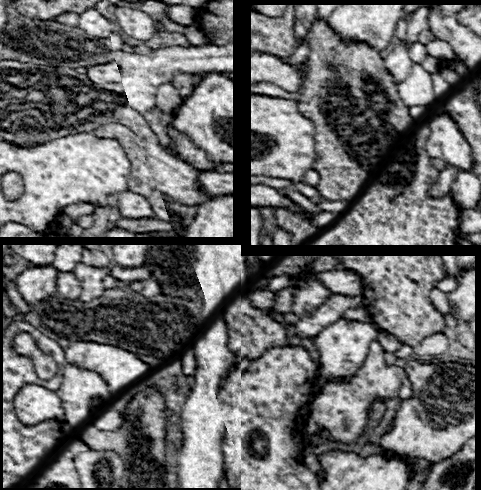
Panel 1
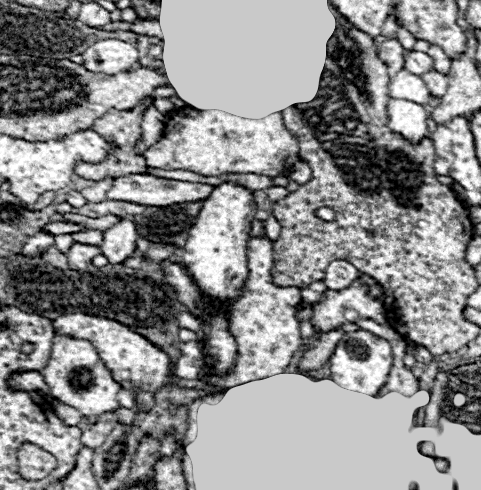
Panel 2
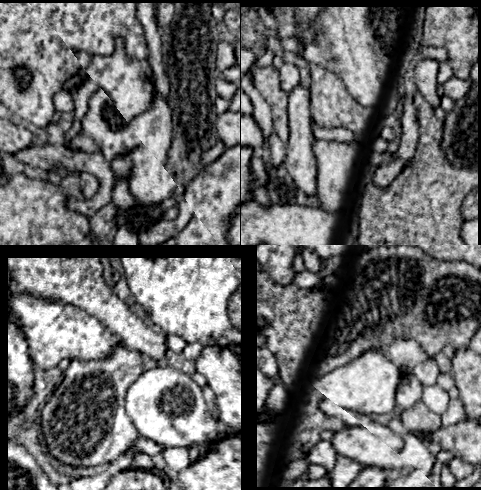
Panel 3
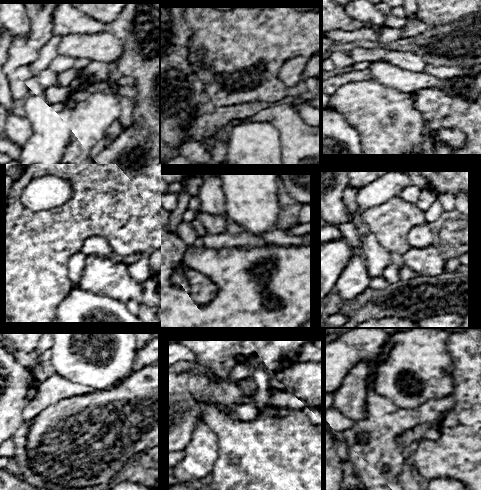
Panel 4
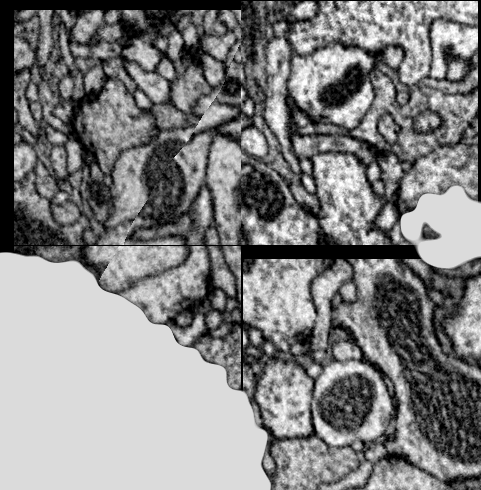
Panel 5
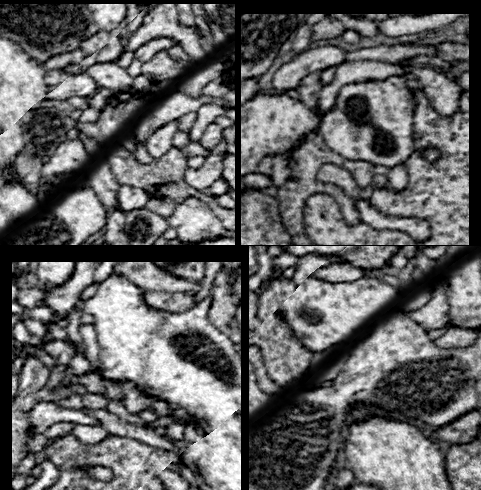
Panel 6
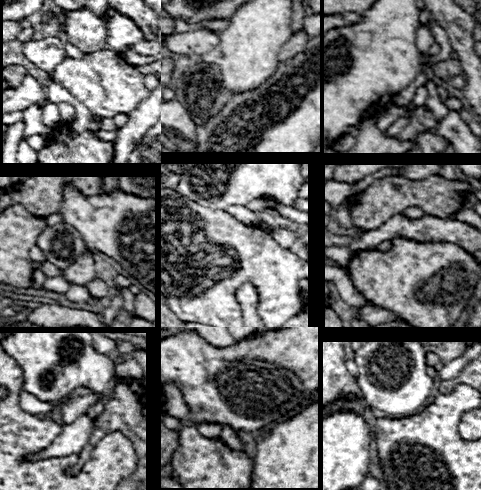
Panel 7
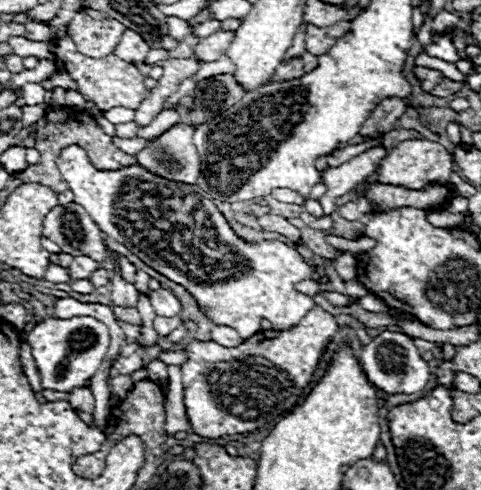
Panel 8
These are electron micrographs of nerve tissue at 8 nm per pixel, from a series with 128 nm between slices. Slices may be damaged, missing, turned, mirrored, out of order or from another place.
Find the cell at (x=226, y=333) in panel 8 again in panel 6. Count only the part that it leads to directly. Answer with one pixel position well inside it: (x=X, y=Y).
(x=246, y=90)

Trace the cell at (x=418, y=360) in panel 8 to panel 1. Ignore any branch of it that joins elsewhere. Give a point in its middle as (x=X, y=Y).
(x=343, y=347)

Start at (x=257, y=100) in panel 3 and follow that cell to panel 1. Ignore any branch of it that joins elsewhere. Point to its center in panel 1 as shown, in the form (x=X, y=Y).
(x=40, y=251)

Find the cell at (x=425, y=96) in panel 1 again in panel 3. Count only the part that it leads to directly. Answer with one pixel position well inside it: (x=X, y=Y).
(x=409, y=391)

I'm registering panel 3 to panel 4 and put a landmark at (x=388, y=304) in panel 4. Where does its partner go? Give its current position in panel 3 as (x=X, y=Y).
(x=192, y=96)

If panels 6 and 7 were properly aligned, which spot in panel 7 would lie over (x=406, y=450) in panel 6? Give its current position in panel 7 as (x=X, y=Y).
(x=293, y=455)

